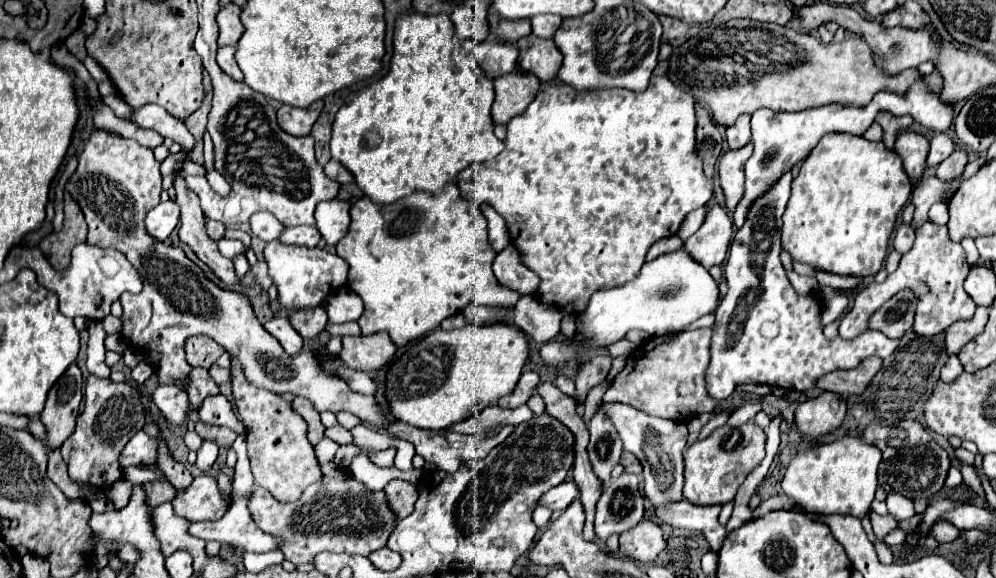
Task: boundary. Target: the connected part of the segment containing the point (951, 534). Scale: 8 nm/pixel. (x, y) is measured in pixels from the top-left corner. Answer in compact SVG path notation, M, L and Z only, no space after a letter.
M940 520L932 526L929 535L940 543L948 543L958 538L960 532L951 523Z

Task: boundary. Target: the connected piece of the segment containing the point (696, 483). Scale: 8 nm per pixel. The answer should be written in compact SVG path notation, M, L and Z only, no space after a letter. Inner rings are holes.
M747 422L739 428L731 428L725 424L717 428L709 438L699 440L685 450L683 498L687 498L697 506L731 502L735 498L737 488L745 482L747 474L755 470L763 458L765 458L765 432L757 424ZM731 436L737 436L737 442L731 450L727 450L725 442L731 440Z

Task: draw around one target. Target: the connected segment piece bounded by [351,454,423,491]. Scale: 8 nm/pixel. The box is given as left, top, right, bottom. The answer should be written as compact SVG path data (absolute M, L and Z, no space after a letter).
M365 454L357 456L355 462L351 464L351 474L353 478L357 478L365 488L369 491L383 490L383 486L393 480L393 478L403 478L411 484L419 482L419 478L423 476L423 470L415 470L415 472L401 472L397 468L381 468L375 466Z

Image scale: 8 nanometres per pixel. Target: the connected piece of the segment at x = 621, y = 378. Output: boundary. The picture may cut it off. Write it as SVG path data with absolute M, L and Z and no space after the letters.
M697 328L665 338L649 338L627 358L627 366L619 376L615 376L609 390L605 392L605 402L623 402L651 416L671 418L679 422L687 422L703 412L725 408L737 396L737 390L723 402L709 398L709 392L705 390L705 370L709 368L711 336L711 328Z

